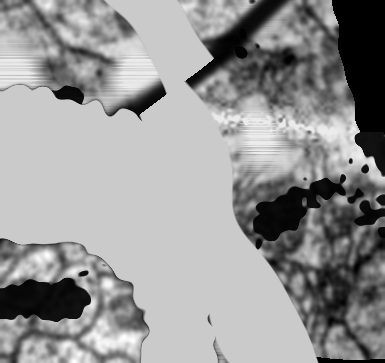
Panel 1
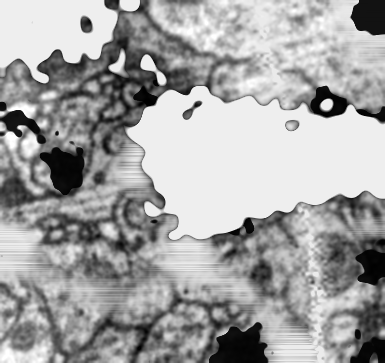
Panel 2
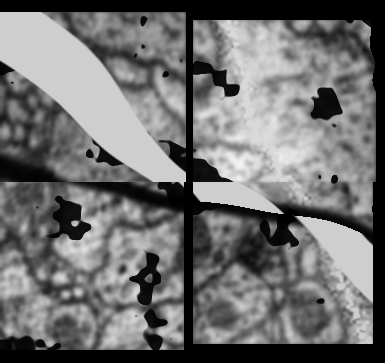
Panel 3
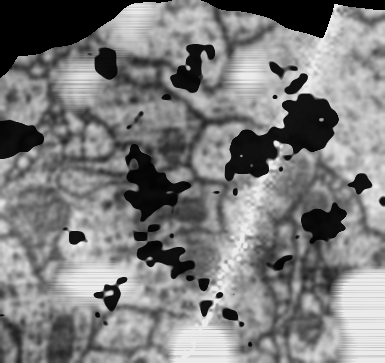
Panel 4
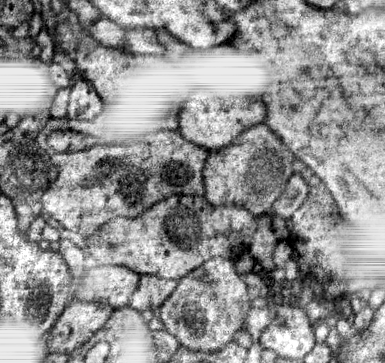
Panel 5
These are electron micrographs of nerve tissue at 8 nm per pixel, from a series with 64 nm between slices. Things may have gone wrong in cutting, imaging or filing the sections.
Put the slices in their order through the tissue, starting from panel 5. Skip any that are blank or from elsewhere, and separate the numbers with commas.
5, 4, 3, 2, 1

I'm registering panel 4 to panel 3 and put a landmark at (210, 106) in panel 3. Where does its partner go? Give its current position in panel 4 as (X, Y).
(219, 82)

